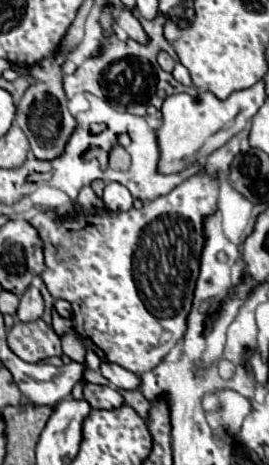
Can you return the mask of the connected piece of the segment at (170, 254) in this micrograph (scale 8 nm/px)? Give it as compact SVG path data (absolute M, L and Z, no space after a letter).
M239 134L215 150L215 154L203 162L203 172L189 176L169 194L145 202L143 208L131 208L127 212L109 212L107 208L89 212L79 210L71 216L59 216L55 210L41 210L29 218L29 224L43 242L45 272L41 278L47 290L53 298L67 300L73 306L71 320L75 332L81 340L87 340L87 346L93 348L103 362L113 362L129 372L141 374L153 370L169 354L175 342L183 338L205 246L203 222L217 212L221 178L239 152L239 140L243 136L247 134Z

